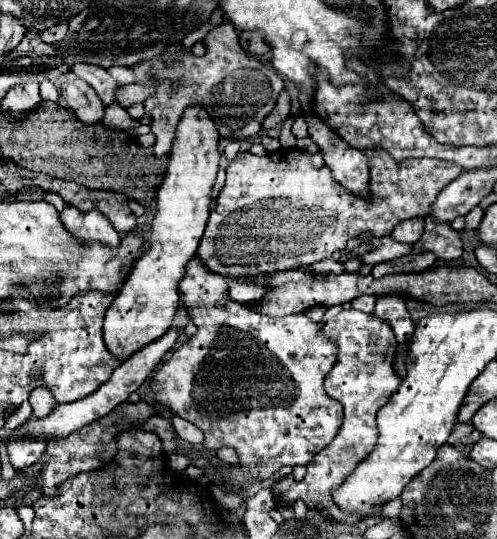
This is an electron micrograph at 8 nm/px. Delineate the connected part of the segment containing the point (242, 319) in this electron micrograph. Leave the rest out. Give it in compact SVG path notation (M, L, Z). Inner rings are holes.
M193 258L187 264L187 272L179 282L179 294L181 302L187 308L193 308L189 316L197 326L197 334L179 346L155 372L151 392L159 404L189 420L205 434L203 446L207 450L217 452L223 446L235 448L239 462L219 462L213 470L221 474L227 486L249 488L271 478L283 466L307 466L313 456L329 446L337 436L343 422L343 406L329 398L323 390L323 380L337 362L337 348L305 314L291 314L283 318L265 316L231 300L226 289L227 278L203 268L199 258ZM215 296L228 299L227 305L215 306Z

